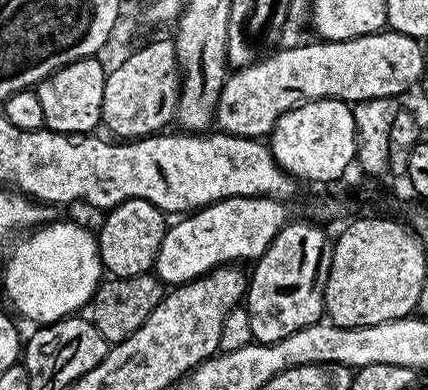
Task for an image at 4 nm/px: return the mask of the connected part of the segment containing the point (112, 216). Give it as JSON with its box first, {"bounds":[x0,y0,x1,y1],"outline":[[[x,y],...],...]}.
{"bounds":[96,199,168,278],"outline":[[[129,199],[105,212],[102,228],[97,228],[96,238],[102,266],[113,278],[136,277],[147,274],[156,261],[160,241],[164,241],[168,219],[152,201]]]}

